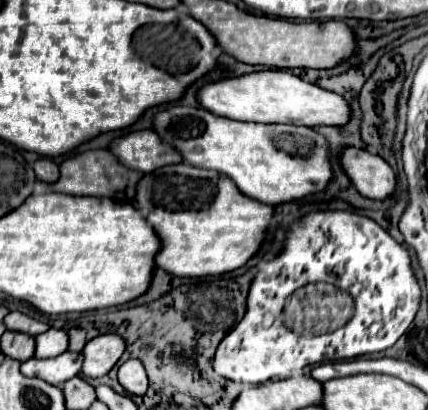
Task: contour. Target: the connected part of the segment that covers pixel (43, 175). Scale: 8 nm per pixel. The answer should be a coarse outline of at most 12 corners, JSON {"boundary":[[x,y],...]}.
{"boundary":[[50,158],[36,160],[34,172],[42,182],[60,178],[58,164]]}

